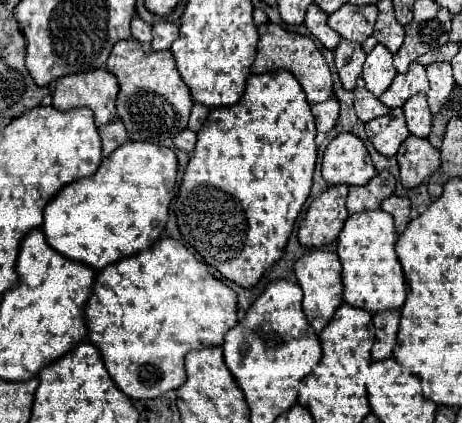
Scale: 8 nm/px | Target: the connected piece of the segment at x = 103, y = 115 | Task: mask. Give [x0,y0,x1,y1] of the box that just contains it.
[53,69,119,127]

